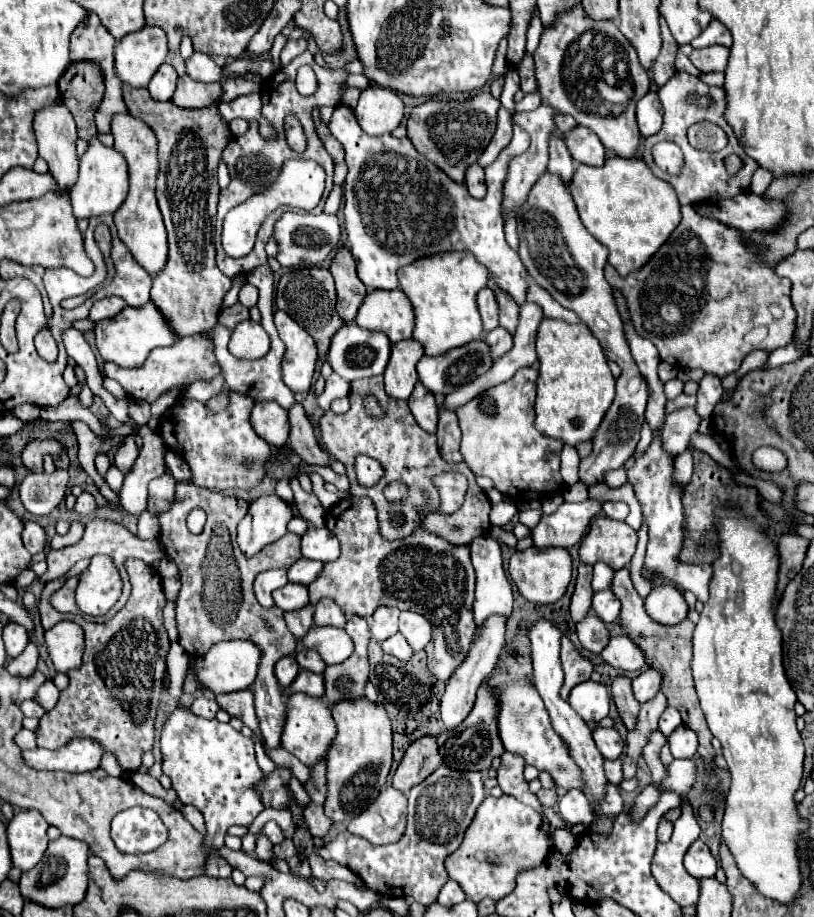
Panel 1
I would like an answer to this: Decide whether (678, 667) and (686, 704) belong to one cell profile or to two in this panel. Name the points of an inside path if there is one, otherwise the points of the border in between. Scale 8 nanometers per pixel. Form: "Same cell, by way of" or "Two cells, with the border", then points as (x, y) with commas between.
Same cell, by way of (673, 686)

